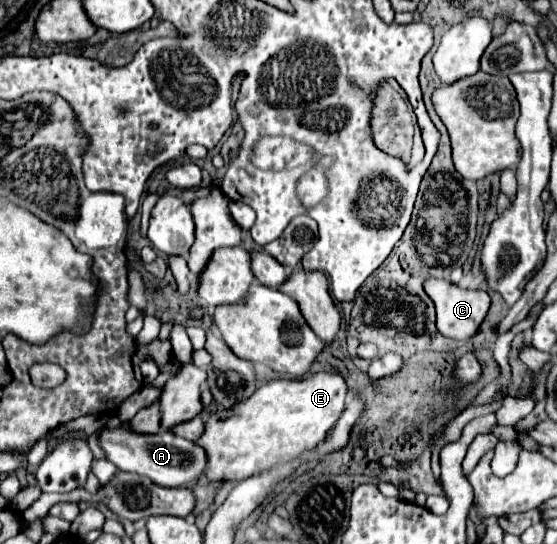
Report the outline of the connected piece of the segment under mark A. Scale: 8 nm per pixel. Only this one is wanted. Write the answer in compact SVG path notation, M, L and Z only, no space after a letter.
M119 428L111 432L105 430L101 434L101 448L105 450L107 460L111 460L119 470L145 476L153 484L163 486L163 488L187 488L189 484L203 478L205 468L207 468L205 450L191 440L175 436L173 432L141 436L141 434L131 432L129 428Z

